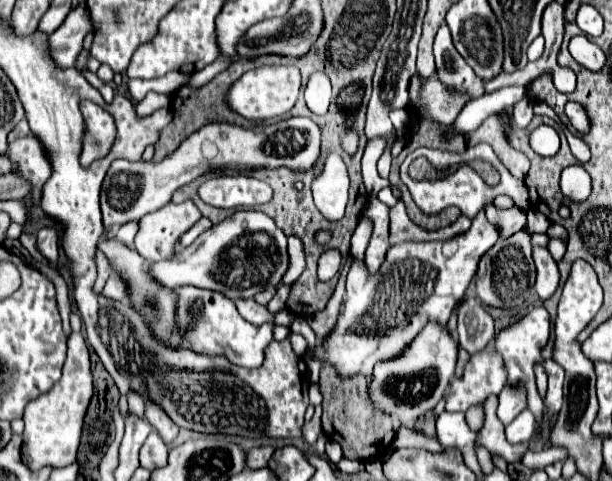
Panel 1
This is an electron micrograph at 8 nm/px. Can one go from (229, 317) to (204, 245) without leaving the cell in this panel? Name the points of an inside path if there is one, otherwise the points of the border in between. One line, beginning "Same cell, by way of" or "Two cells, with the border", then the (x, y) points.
Two cells, with the border (176, 289), (185, 286), (194, 286), (202, 289), (219, 291), (220, 293), (226, 295), (226, 297), (229, 297), (231, 300), (234, 300), (235, 302)

